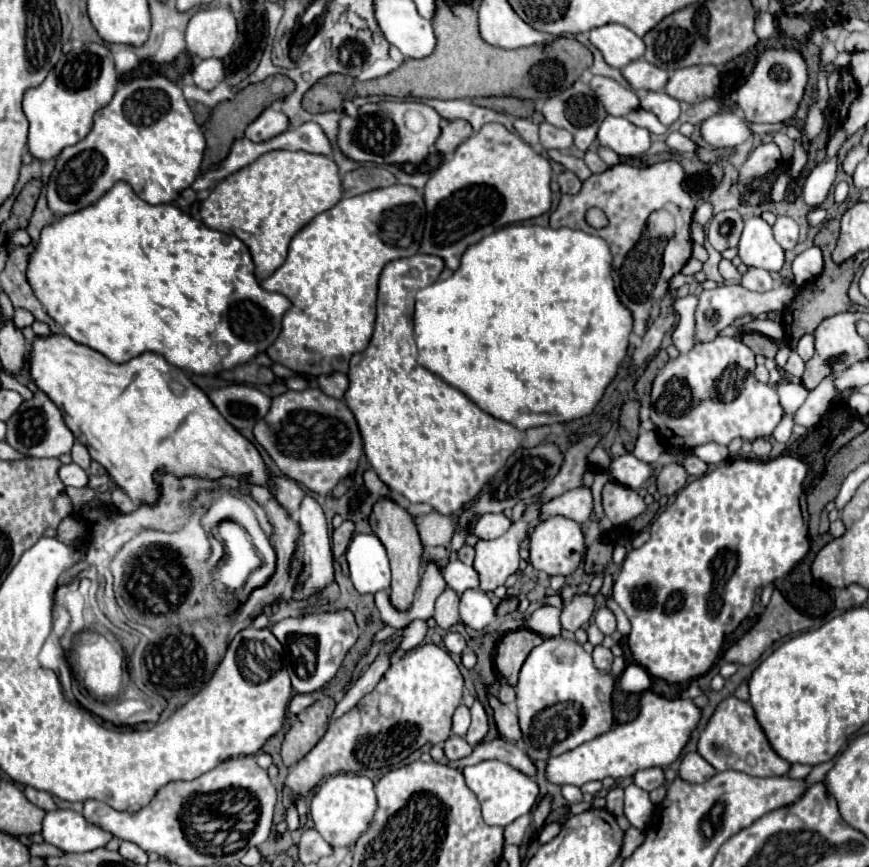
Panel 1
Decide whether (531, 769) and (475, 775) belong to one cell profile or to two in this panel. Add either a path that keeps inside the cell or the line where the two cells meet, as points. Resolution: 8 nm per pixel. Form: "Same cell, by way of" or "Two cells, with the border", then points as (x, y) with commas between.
Two cells, with the border (462, 769), (467, 766), (474, 766), (485, 760), (500, 760), (505, 764), (510, 764), (515, 770), (519, 770), (524, 775), (535, 779)

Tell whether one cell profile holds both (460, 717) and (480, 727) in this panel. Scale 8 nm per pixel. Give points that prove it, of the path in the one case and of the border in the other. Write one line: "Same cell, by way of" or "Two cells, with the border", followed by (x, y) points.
Two cells, with the border (465, 737), (471, 725), (470, 708)

